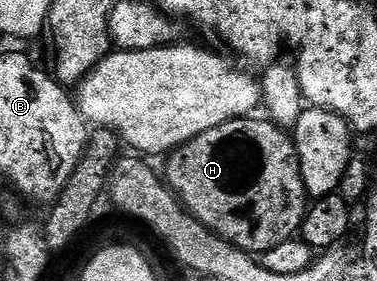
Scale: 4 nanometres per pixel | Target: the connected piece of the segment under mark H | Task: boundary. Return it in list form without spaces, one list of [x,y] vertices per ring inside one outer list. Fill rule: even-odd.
[[[256,118],[230,120],[216,129],[208,129],[208,133],[200,133],[200,137],[169,156],[164,179],[182,206],[209,231],[244,252],[265,253],[299,234],[308,196],[293,138],[265,118]]]

